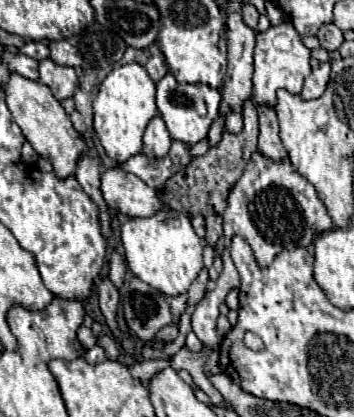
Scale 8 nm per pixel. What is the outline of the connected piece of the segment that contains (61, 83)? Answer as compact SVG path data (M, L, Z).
M42 59L40 61L40 79L42 85L48 85L58 101L64 101L74 95L78 77L72 67L62 67L54 63L52 59Z

